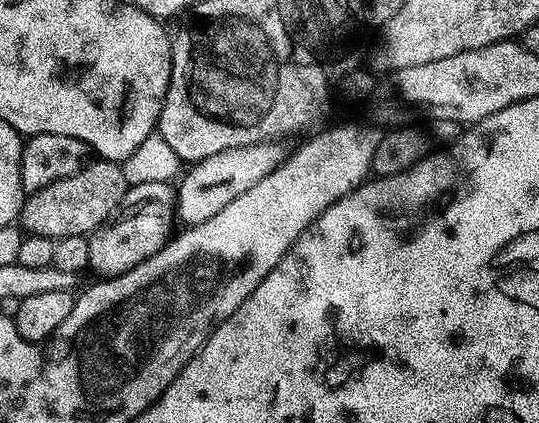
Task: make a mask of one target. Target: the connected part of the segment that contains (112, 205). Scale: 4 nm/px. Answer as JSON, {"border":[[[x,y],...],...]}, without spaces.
{"border":[[[104,160],[90,161],[75,176],[55,180],[53,184],[47,184],[47,188],[28,195],[21,204],[19,225],[26,235],[34,234],[35,236],[43,236],[54,240],[63,236],[79,236],[80,234],[88,236],[114,217],[126,189],[127,183],[118,163]]]}

